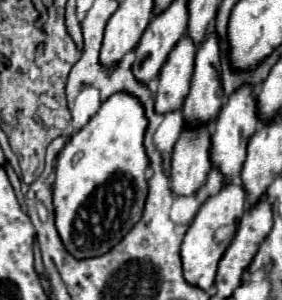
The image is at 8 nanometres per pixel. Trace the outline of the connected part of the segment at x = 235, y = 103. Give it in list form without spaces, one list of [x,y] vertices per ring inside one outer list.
[[[244,85],[236,93],[232,93],[226,99],[226,107],[222,107],[210,137],[210,161],[212,165],[222,173],[224,183],[230,183],[236,175],[240,175],[240,169],[246,159],[246,145],[250,135],[258,129],[258,113],[256,113],[256,101],[252,97],[252,87]]]

